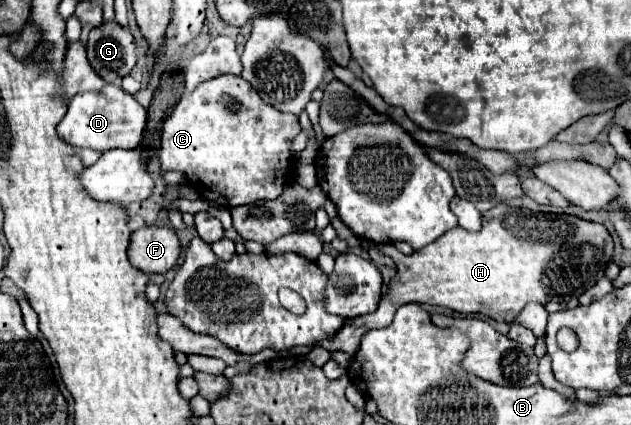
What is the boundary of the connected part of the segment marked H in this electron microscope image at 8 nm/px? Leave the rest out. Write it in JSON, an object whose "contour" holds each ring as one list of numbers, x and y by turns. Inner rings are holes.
{"contour":[[502,203,484,213,482,229,476,233,462,227,450,229,410,257,394,245,376,245,376,249,386,253,398,269,390,293,374,313,346,321,334,339,320,343,328,351,358,351,360,337,370,329,388,327,396,309,404,303,440,305,464,315,482,313,498,323,512,323,530,301,542,305,548,301,570,301,604,275,614,255,614,241,600,223,574,215,514,209]]}

